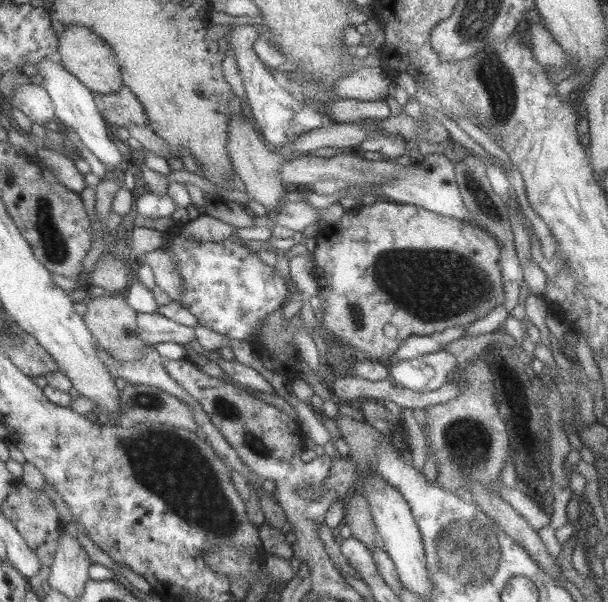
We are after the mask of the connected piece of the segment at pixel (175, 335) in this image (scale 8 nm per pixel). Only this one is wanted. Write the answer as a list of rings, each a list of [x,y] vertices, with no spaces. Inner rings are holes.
[[[159,311],[137,313],[137,325],[141,339],[148,345],[156,345],[160,342],[189,345],[196,339],[194,327],[175,322]]]

